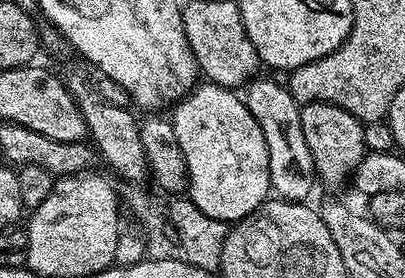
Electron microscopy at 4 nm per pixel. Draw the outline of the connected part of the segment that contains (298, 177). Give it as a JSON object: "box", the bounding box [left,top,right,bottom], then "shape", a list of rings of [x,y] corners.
{"box":[245,77,317,203],"shape":[[[256,77],[245,88],[245,102],[249,113],[261,125],[265,137],[265,149],[269,149],[269,181],[276,199],[290,203],[302,203],[310,200],[311,190],[317,184],[313,153],[305,142],[305,132],[301,129],[301,104],[291,96],[282,82],[274,83],[271,79]]]}

